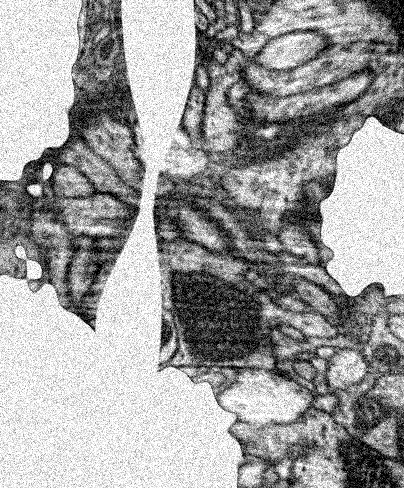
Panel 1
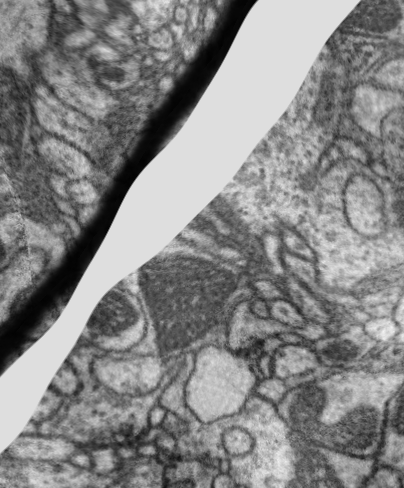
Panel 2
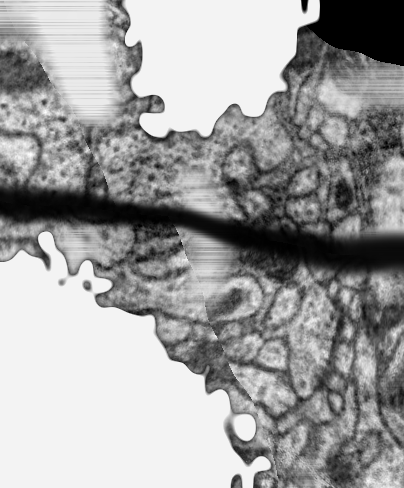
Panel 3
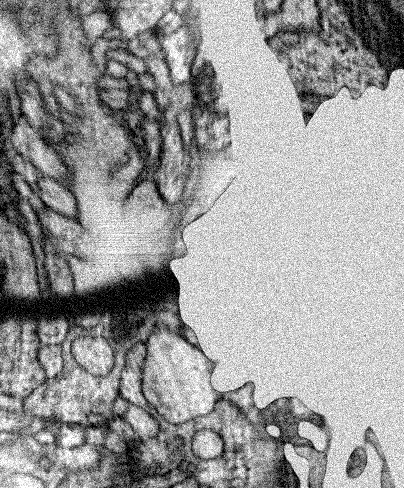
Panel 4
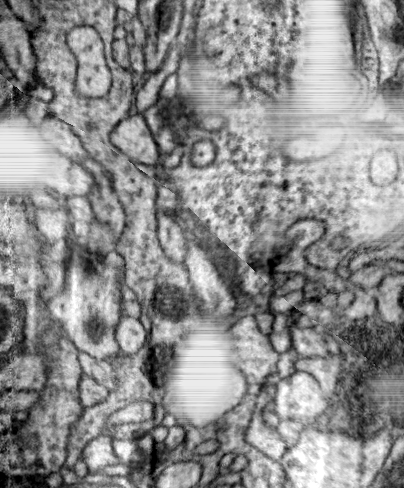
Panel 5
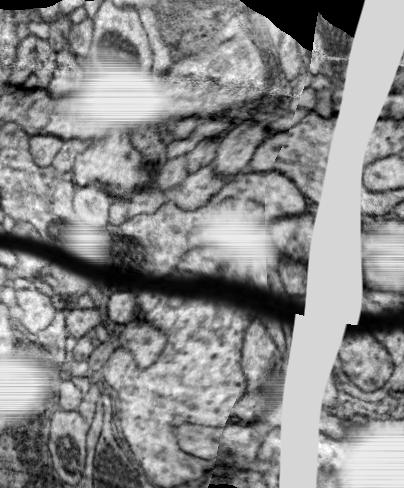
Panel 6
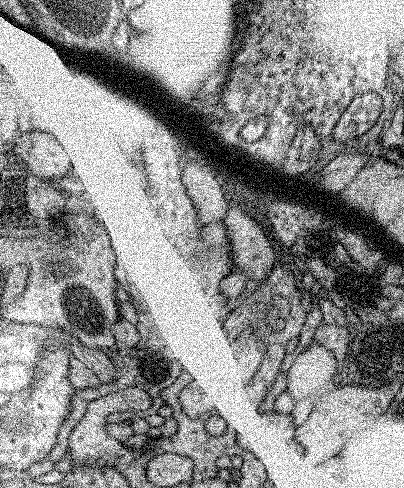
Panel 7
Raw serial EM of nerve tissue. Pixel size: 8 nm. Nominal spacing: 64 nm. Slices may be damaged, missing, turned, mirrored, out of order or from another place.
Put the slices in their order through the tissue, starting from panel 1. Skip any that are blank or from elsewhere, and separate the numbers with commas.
1, 2, 4, 3, 6, 5, 7

